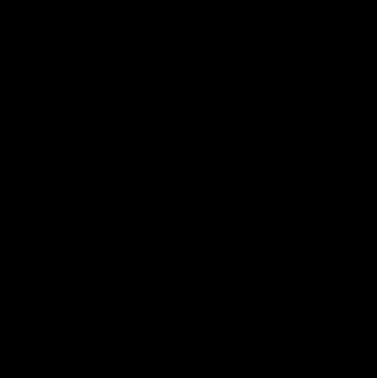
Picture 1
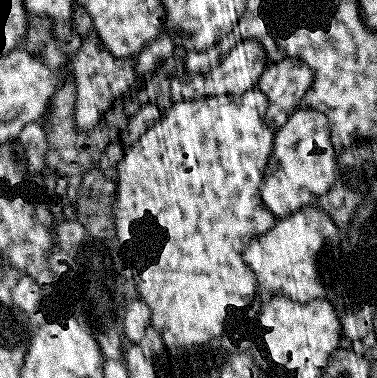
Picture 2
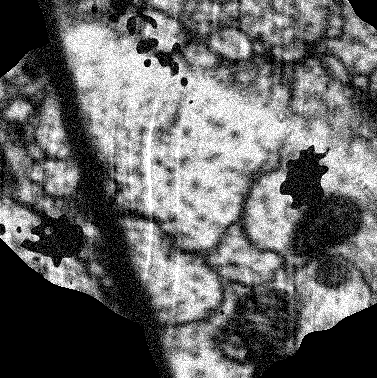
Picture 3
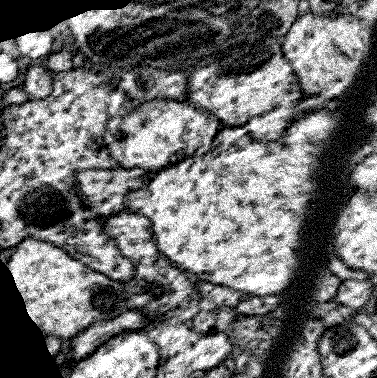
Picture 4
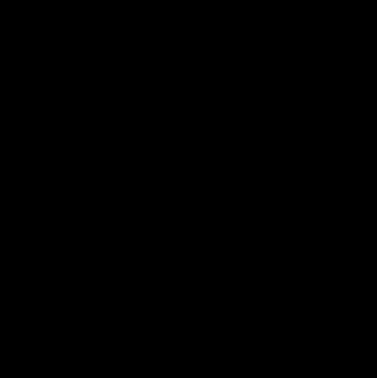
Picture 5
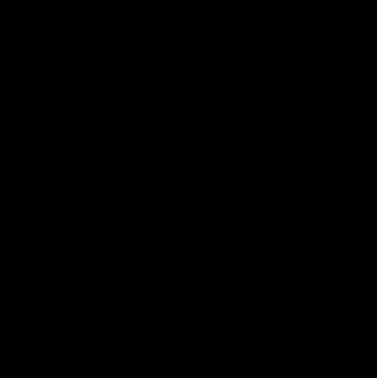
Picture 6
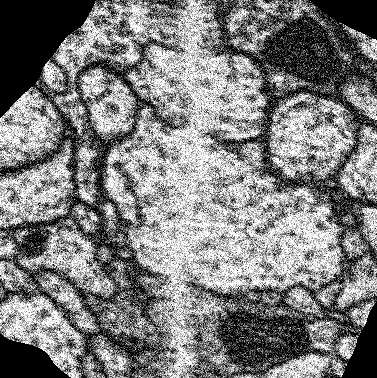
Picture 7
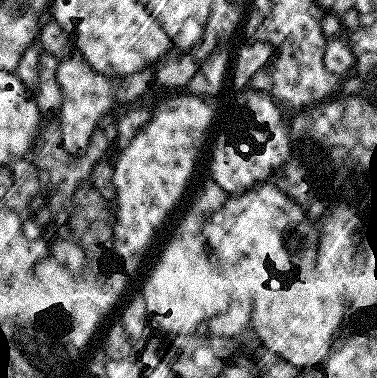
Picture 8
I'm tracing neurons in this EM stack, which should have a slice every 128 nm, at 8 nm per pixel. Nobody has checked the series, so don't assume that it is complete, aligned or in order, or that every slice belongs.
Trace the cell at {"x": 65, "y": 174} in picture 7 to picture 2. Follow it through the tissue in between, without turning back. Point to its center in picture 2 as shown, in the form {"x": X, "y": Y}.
{"x": 127, "y": 13}

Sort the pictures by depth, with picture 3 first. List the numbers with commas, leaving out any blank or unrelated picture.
3, 4, 2, 8, 7

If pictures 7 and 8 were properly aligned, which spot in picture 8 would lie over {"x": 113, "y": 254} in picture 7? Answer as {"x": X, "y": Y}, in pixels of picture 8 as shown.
{"x": 108, "y": 138}

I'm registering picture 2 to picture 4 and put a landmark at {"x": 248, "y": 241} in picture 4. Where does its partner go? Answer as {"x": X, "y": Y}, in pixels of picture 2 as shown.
{"x": 174, "y": 175}

